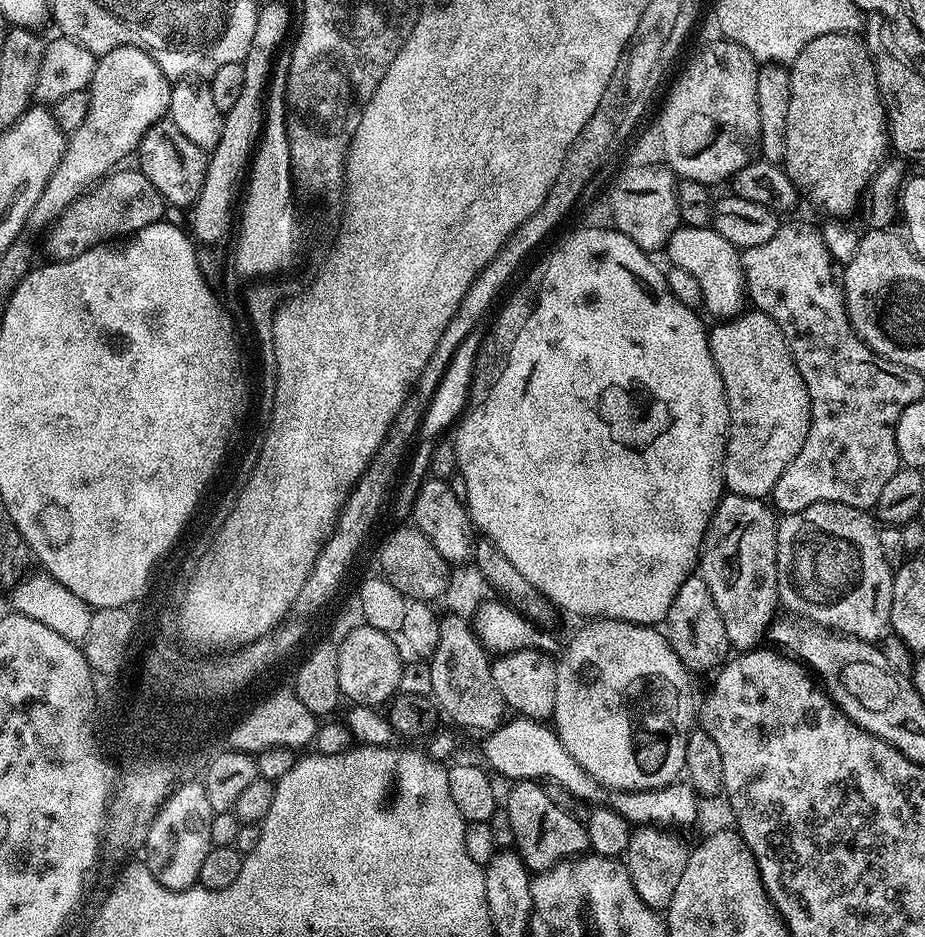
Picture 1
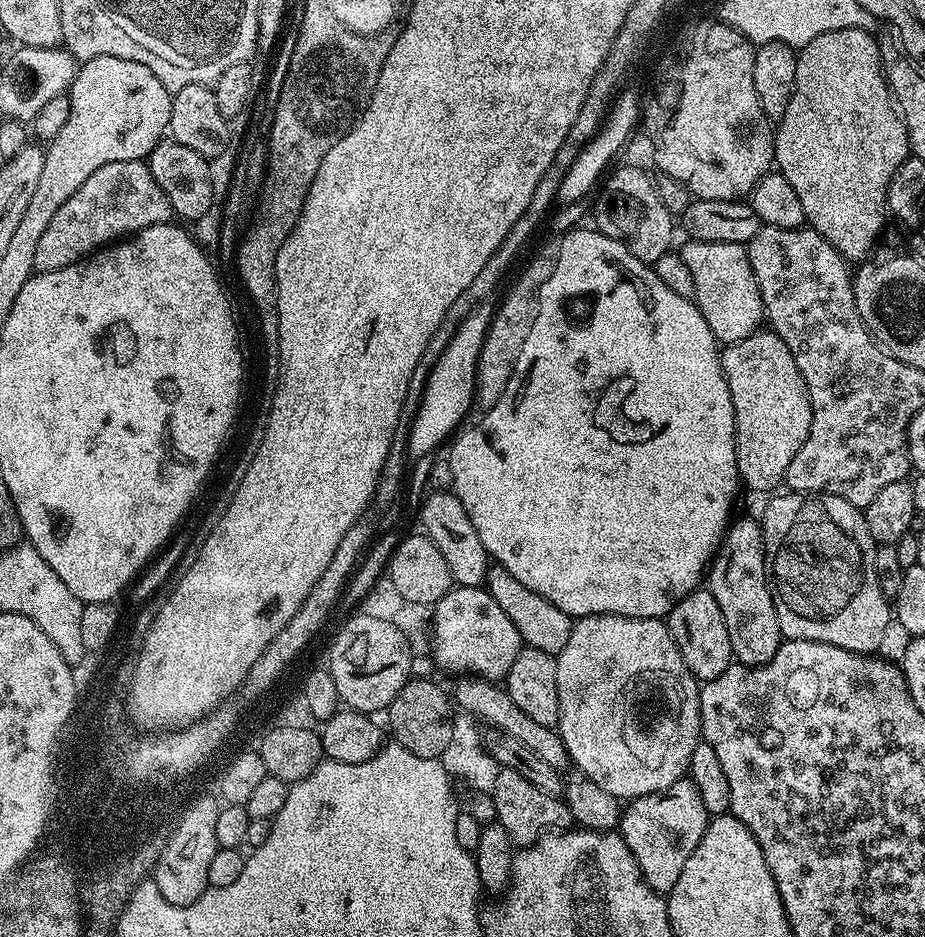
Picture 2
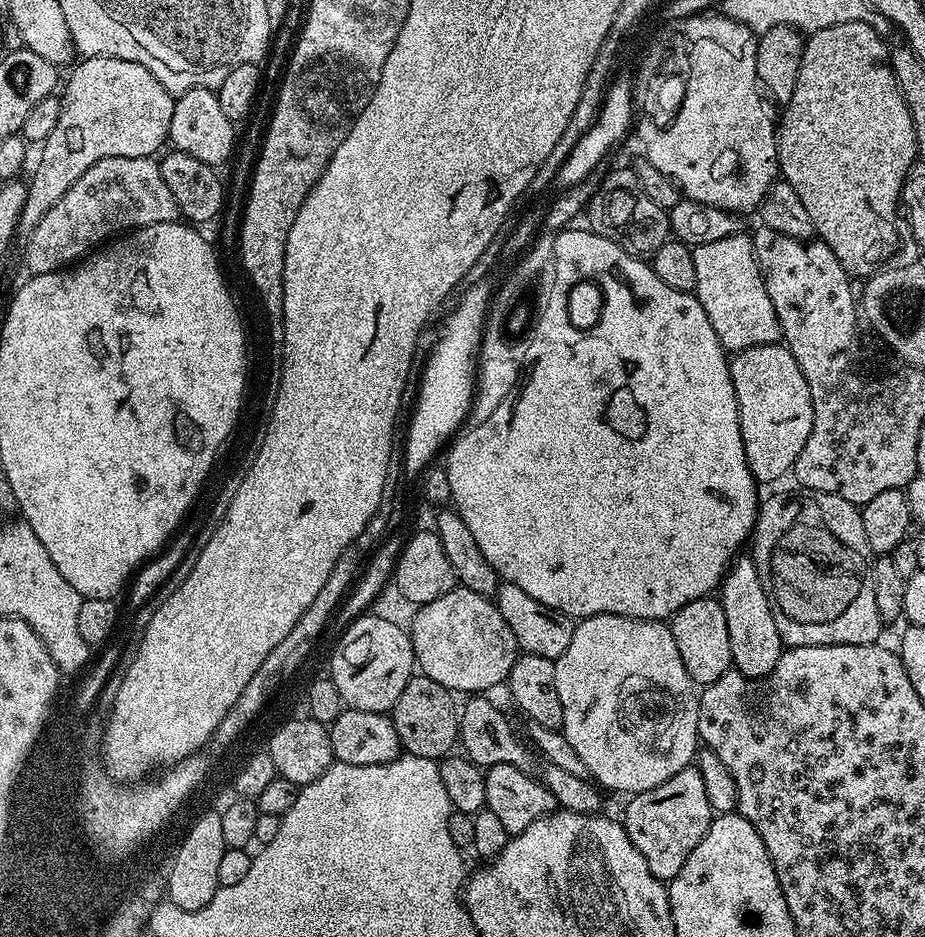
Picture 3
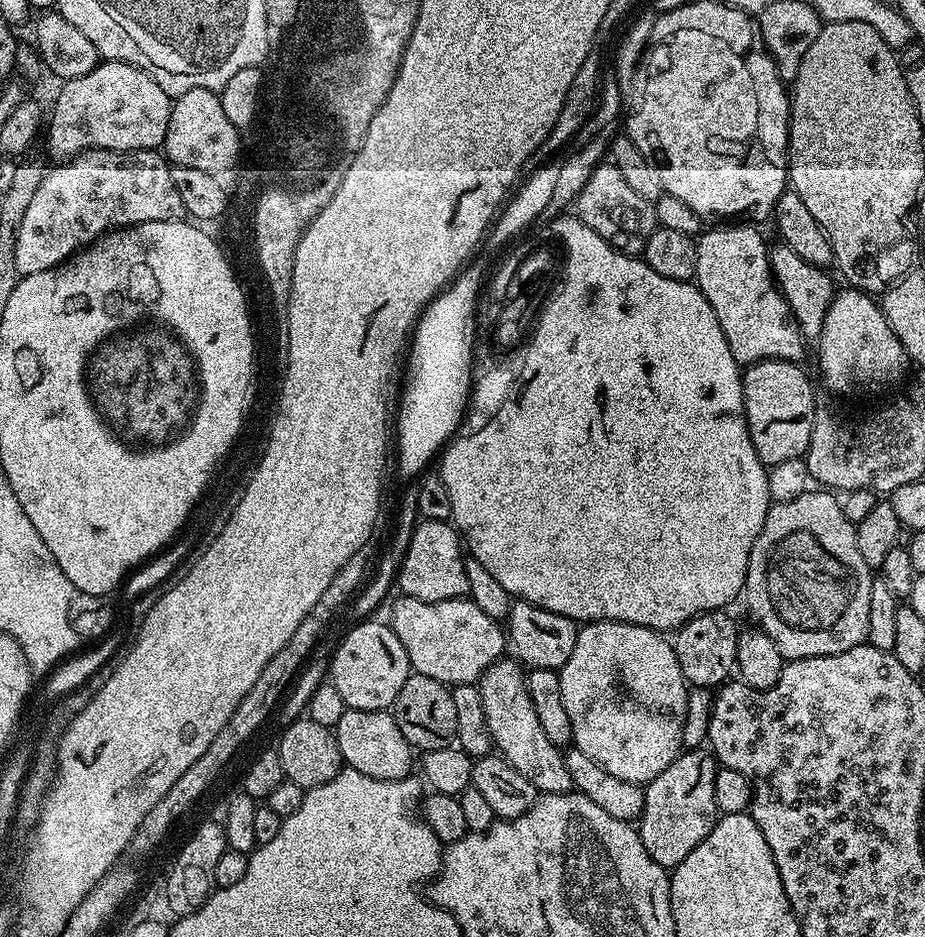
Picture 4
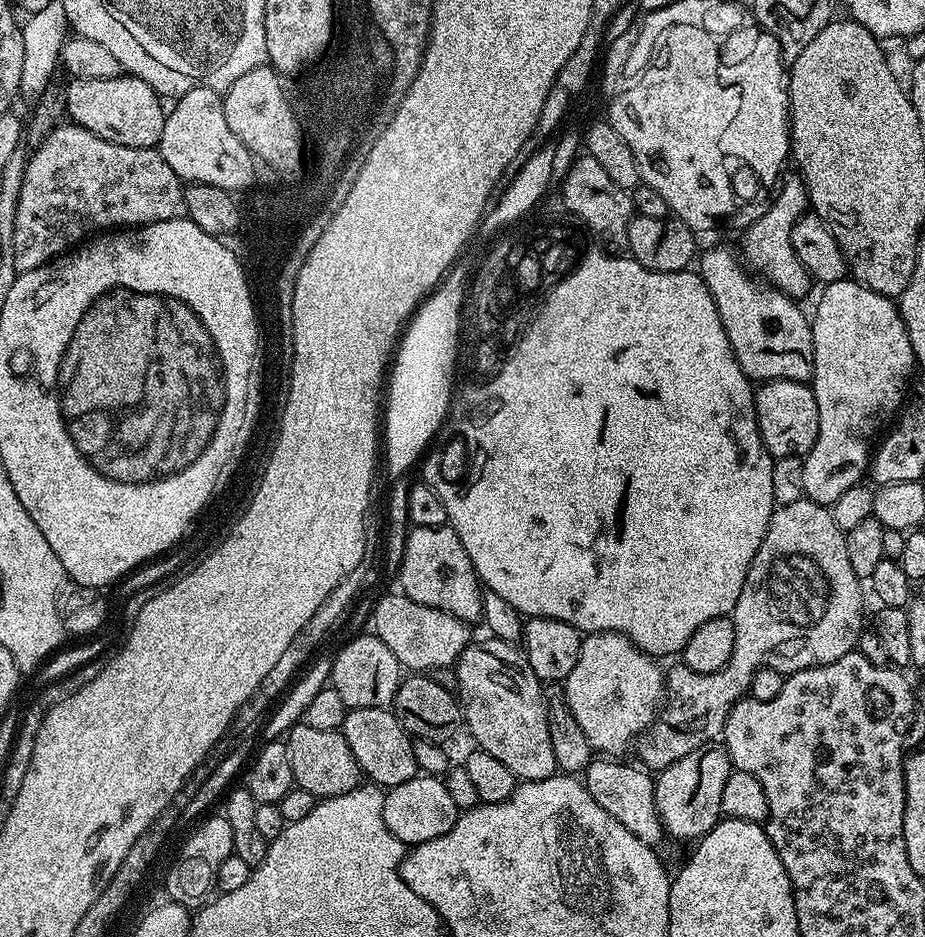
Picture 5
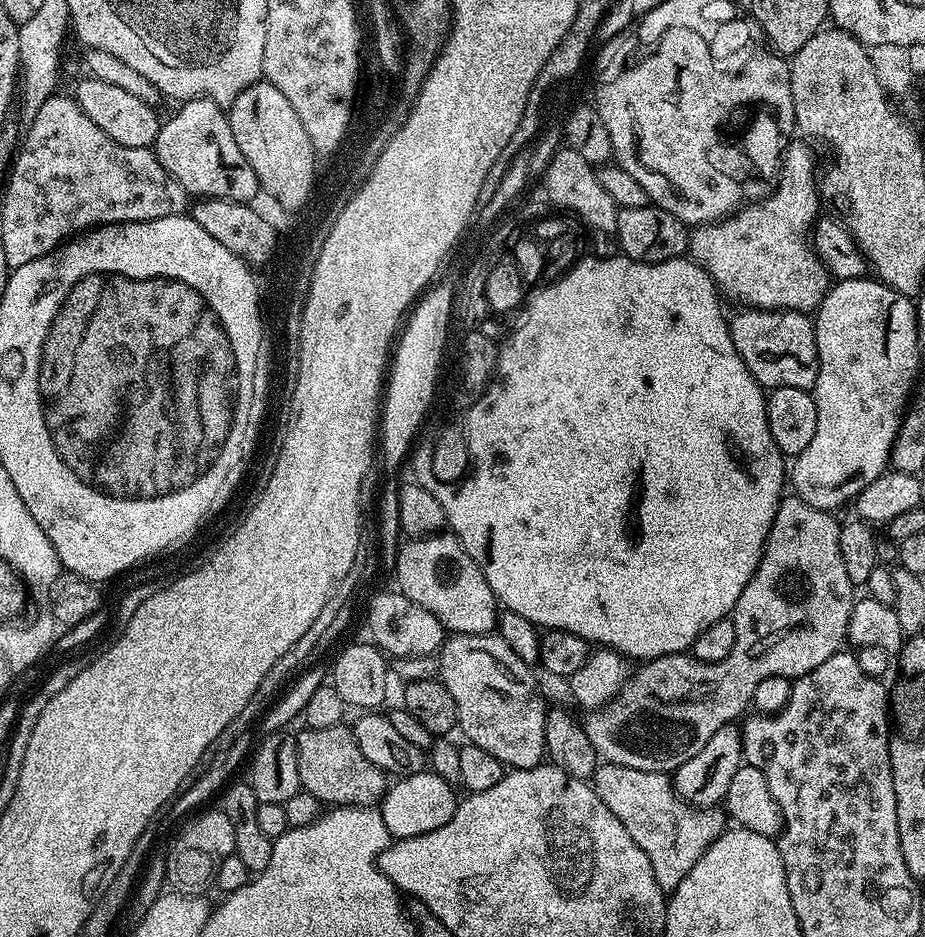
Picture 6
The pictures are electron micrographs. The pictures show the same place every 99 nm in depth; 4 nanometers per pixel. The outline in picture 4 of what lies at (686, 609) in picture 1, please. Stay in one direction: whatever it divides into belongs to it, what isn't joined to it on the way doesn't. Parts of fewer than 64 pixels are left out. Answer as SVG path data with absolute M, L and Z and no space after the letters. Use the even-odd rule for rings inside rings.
M727 611L703 612L694 618L690 618L680 628L675 629L672 648L676 651L678 666L682 666L682 674L689 685L696 690L716 690L720 685L729 679L728 675L733 675L736 666L736 655L738 654L738 638L741 629L736 628L734 621L728 617Z

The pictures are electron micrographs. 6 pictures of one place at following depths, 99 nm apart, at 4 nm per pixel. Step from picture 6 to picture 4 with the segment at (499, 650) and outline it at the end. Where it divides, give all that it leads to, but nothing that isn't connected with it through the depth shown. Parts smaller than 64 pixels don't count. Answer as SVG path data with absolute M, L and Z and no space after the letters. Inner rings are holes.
M501 658L480 677L478 687L491 743L539 793L548 795L571 791L574 785L565 768L564 755L556 744L550 742L538 721L533 700L526 690L525 675L517 661Z

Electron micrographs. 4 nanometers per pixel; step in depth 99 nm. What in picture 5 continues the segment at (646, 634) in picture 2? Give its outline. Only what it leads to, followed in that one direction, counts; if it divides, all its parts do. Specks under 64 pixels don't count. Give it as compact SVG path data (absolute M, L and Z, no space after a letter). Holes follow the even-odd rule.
M593 632L585 635L578 650L578 663L570 670L568 679L563 681L564 697L570 706L570 714L582 726L582 734L590 742L590 746L608 758L623 757L623 752L633 747L634 741L641 732L647 732L656 719L664 695L665 673L655 659L642 651L636 644L617 632Z

